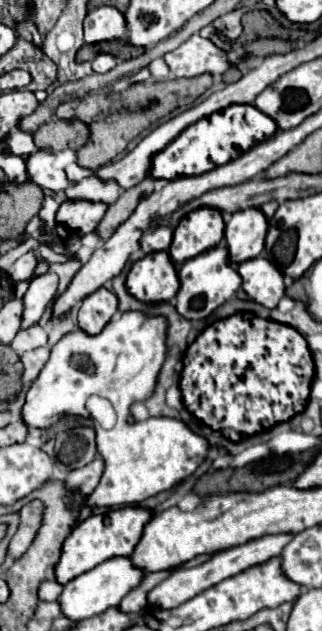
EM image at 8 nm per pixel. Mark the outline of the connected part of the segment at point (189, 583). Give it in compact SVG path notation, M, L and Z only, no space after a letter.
M264 535L260 539L252 539L244 545L238 545L238 547L232 547L232 549L226 549L226 551L220 551L216 553L208 563L202 563L198 567L192 567L192 569L178 569L174 571L168 579L164 579L162 583L158 583L154 589L148 591L148 607L158 607L158 609L174 609L178 605L182 605L184 601L192 599L194 595L202 593L204 589L232 577L232 575L238 575L240 571L244 571L246 567L250 565L260 565L276 555L280 555L282 547L286 547L288 543L292 541L292 535Z

